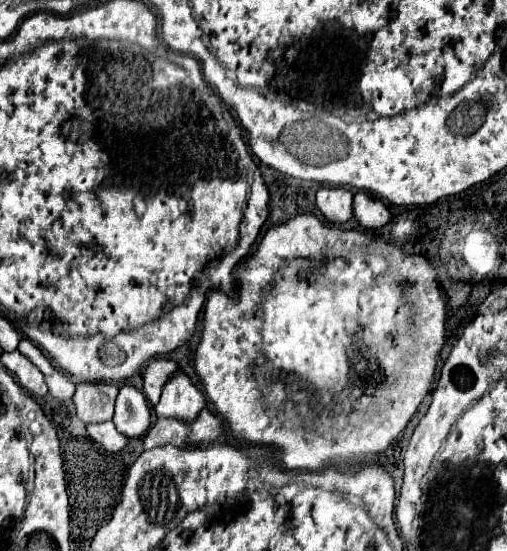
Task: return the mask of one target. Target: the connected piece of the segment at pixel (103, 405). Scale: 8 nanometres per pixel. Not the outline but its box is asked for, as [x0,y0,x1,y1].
[74,383,118,423]

